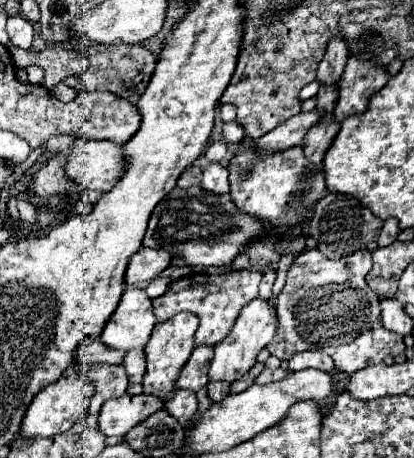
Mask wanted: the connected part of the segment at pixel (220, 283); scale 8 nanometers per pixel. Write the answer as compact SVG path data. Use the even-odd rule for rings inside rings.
M230 271L220 275L188 275L168 287L168 291L154 301L154 313L157 322L171 319L176 313L192 311L200 319L200 327L194 335L196 345L216 345L222 337L230 333L230 327L234 325L240 309L258 297L258 283L262 275L258 271Z

